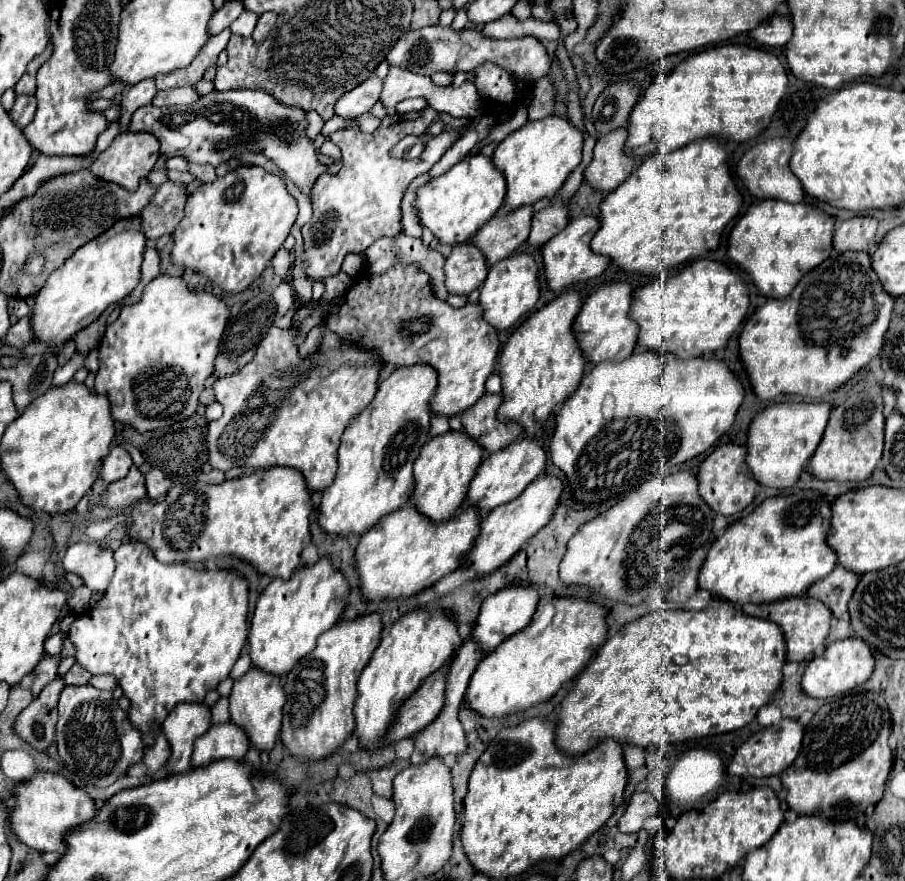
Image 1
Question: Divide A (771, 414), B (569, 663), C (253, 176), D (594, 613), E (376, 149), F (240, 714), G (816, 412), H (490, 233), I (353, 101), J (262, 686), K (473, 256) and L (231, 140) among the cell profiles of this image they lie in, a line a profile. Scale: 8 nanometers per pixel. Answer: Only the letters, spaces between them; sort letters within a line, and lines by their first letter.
A G
B D
C
E
F J
H
I
K
L

